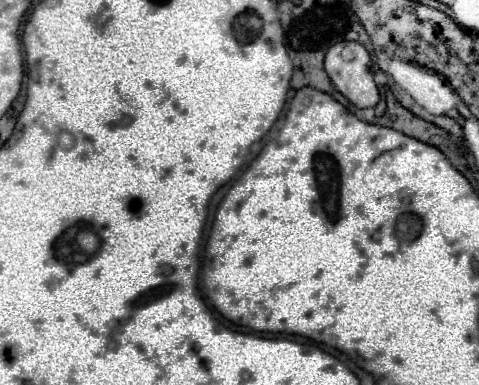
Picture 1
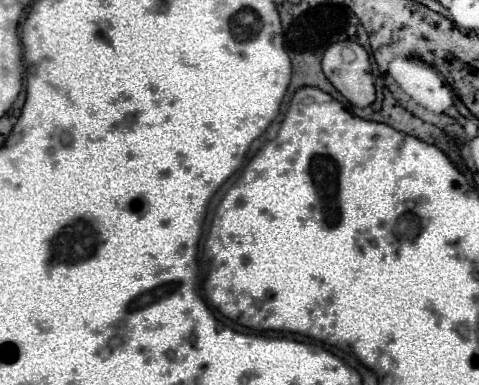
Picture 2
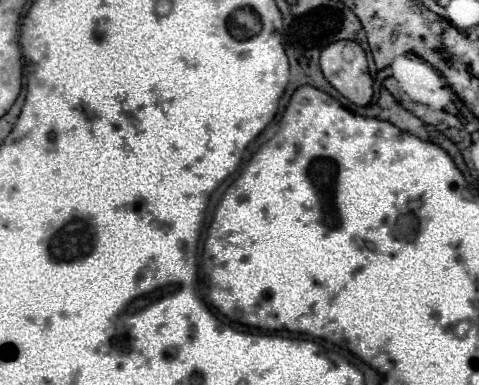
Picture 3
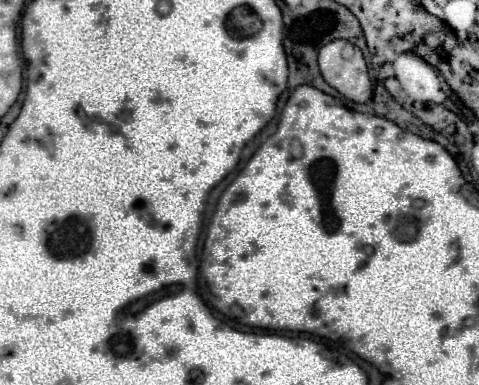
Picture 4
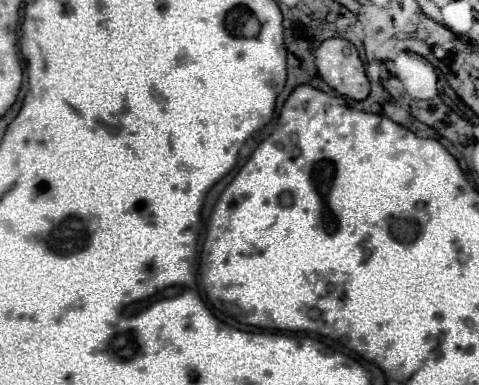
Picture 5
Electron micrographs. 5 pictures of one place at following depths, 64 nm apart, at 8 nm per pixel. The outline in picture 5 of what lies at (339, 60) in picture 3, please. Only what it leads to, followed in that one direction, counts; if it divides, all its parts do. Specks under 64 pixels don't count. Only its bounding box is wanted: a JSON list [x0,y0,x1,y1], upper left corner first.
[316,38,370,100]

